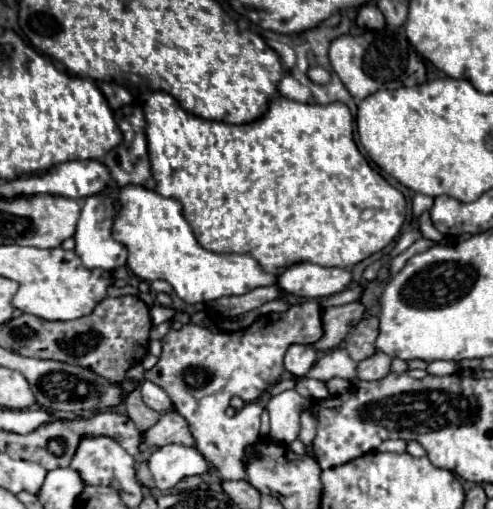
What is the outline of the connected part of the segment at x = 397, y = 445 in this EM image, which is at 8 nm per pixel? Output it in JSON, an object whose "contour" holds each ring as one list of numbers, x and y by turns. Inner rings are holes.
{"contour":[[390,439,390,441,384,441,378,449,380,451,390,451,390,453,404,453,406,451,406,441,402,441,402,439]]}

